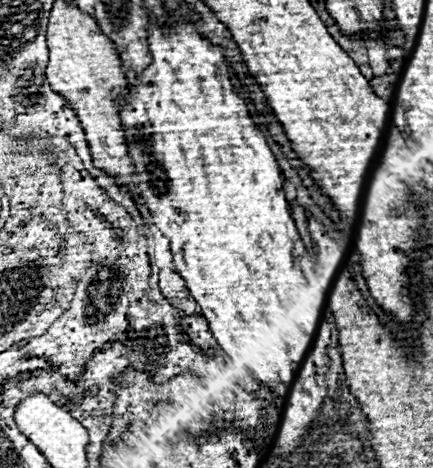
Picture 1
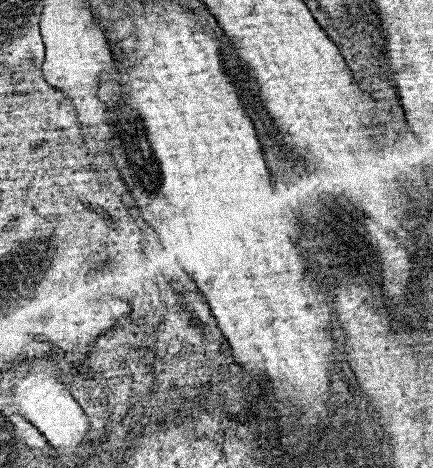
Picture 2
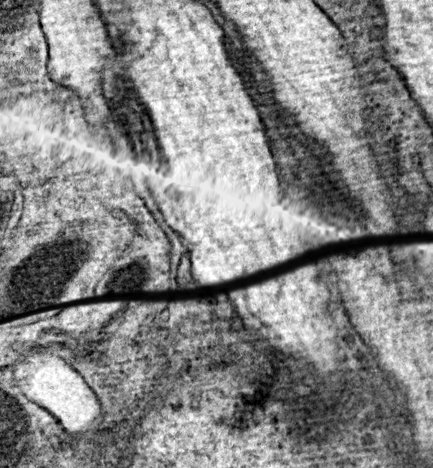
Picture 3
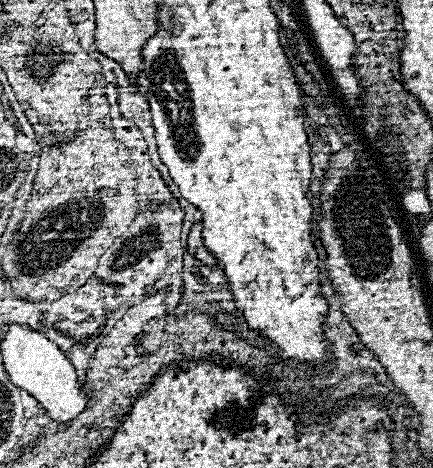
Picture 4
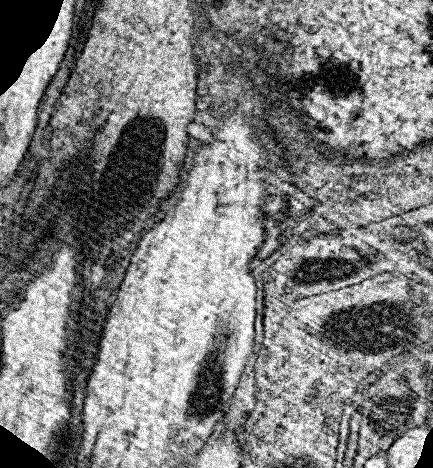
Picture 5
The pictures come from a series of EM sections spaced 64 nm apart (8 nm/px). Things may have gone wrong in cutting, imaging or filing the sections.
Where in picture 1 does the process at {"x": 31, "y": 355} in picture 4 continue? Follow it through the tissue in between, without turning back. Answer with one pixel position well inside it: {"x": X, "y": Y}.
{"x": 63, "y": 441}

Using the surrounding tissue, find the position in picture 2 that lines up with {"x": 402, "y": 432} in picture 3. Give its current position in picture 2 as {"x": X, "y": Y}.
{"x": 384, "y": 453}

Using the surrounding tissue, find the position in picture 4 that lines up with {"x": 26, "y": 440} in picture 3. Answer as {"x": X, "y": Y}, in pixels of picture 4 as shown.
{"x": 10, "y": 428}

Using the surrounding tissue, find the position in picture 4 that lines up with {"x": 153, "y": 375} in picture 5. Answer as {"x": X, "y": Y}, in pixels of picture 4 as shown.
{"x": 224, "y": 64}

